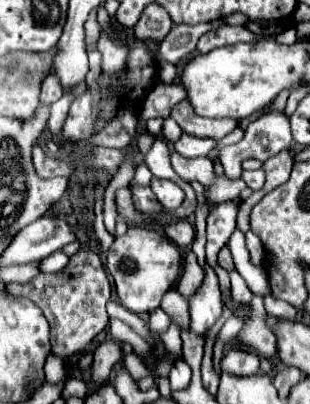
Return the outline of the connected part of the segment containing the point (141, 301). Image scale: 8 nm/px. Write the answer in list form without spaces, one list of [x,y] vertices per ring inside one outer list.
[[[131,227],[123,237],[117,237],[107,251],[107,269],[113,275],[119,303],[141,315],[159,307],[161,297],[179,281],[181,277],[181,251],[165,235],[147,229]]]

